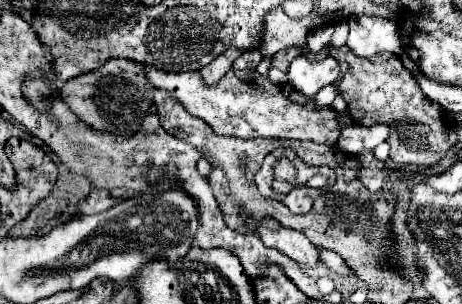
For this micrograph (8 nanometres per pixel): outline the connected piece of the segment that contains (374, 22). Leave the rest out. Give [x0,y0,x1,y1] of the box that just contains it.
[348,16,402,58]

